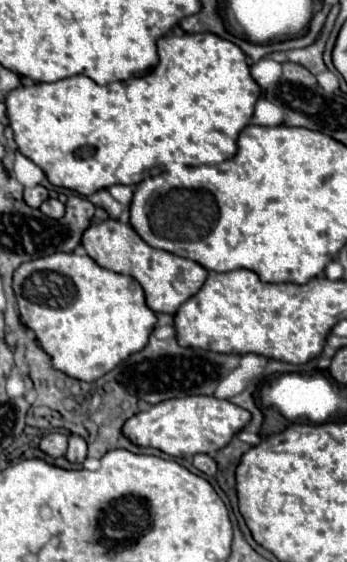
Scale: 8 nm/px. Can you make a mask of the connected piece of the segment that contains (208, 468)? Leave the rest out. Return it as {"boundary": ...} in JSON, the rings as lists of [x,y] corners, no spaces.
{"boundary":[[[195,455],[193,465],[199,471],[203,471],[205,475],[215,475],[217,473],[217,463],[215,463],[215,459],[211,455]]]}

